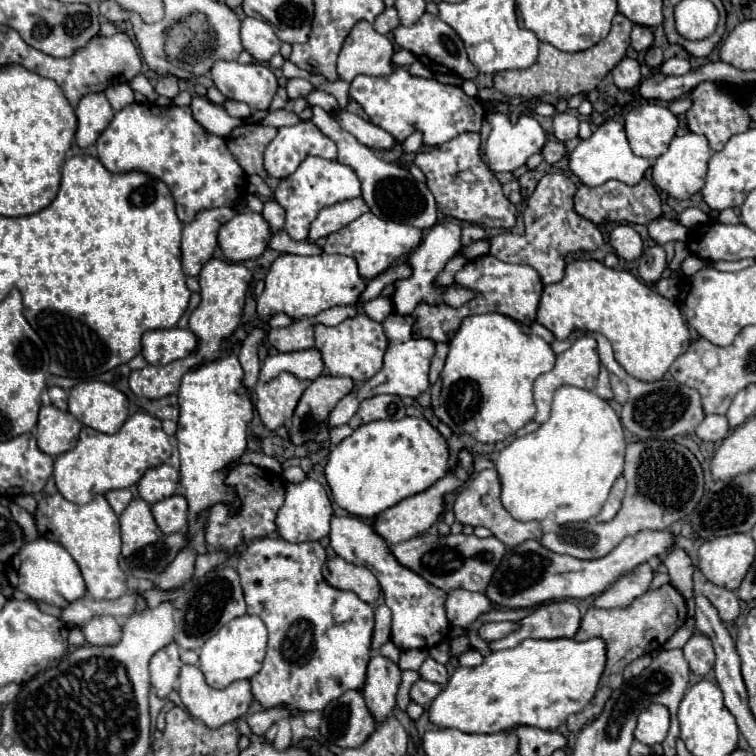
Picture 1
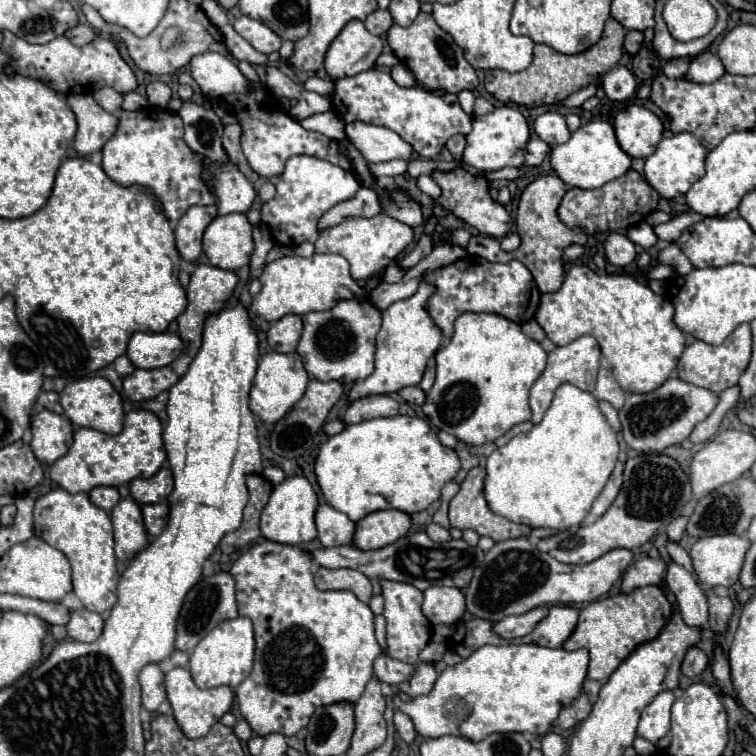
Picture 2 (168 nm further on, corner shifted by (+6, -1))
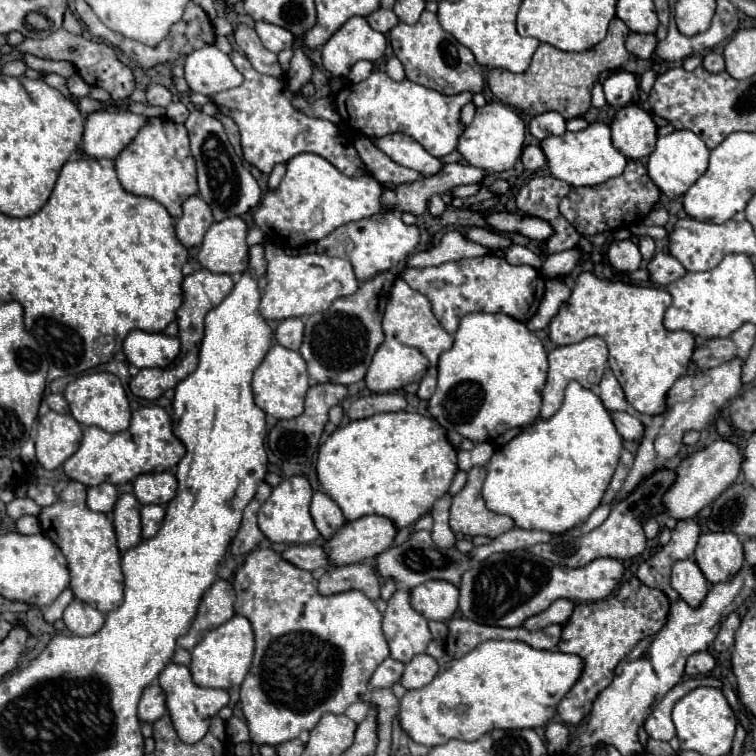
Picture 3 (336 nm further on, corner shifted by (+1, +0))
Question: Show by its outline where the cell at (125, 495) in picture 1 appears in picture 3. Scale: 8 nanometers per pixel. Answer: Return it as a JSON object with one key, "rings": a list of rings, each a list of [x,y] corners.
{"rings":[[[109,482],[87,488],[87,508],[95,510],[95,512],[111,512],[117,498],[119,498],[119,492]]]}

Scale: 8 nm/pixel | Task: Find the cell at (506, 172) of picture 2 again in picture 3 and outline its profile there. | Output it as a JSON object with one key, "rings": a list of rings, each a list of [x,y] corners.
{"rings":[[[469,184],[469,186],[457,186],[457,188],[451,188],[447,194],[451,194],[453,198],[457,198],[457,196],[461,196],[461,198],[465,198],[465,196],[473,196],[477,190],[481,188],[481,184]]]}

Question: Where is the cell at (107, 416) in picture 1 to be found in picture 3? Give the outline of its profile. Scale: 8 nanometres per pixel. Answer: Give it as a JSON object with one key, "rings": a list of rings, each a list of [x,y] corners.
{"rings":[[[93,372],[93,374],[83,374],[65,388],[65,398],[69,402],[71,414],[79,424],[85,426],[99,426],[107,432],[123,432],[129,428],[131,420],[131,410],[129,410],[129,400],[127,394],[115,374],[109,372]]]}

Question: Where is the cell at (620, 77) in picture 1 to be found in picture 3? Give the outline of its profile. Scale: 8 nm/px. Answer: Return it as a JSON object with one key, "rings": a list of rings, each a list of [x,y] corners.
{"rings":[[[619,72],[603,82],[607,104],[613,108],[627,106],[637,90],[637,80],[631,72]]]}

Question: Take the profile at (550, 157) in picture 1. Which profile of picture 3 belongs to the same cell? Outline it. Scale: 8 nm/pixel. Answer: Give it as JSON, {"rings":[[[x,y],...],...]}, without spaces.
{"rings":[[[527,146],[521,154],[521,162],[523,162],[525,170],[537,170],[545,164],[545,154],[541,152],[539,146]]]}

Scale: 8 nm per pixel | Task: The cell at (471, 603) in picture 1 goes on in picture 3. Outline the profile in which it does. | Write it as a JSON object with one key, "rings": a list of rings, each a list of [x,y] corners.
{"rings":[[[423,582],[409,592],[411,606],[427,620],[449,620],[457,612],[459,590],[451,582]]]}

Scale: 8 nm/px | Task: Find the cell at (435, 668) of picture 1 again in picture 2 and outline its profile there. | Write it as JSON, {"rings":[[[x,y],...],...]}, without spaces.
{"rings":[[[382,653],[374,661],[374,673],[382,683],[398,685],[398,683],[404,683],[406,679],[410,679],[410,675],[414,675],[414,665],[402,663],[398,659],[390,659],[390,655]]]}

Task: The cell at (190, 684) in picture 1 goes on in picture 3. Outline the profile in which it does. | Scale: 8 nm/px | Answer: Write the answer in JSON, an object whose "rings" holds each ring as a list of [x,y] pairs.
{"rings":[[[167,664],[163,672],[159,674],[159,686],[165,692],[167,698],[167,710],[171,716],[171,722],[179,734],[179,738],[187,744],[199,742],[207,730],[209,730],[209,718],[213,718],[223,706],[229,702],[229,694],[225,690],[215,690],[215,688],[201,688],[191,680],[191,672],[187,666],[181,664]]]}

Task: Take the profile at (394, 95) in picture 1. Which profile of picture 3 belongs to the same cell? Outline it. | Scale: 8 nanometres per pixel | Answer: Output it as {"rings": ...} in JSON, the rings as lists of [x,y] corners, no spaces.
{"rings":[[[375,70],[367,80],[349,86],[345,110],[349,114],[349,122],[369,138],[383,138],[387,134],[401,132],[417,140],[429,154],[443,158],[455,150],[457,138],[465,130],[459,122],[459,112],[467,102],[471,102],[471,94],[443,96],[437,90],[427,90],[407,78],[395,82],[385,72]]]}

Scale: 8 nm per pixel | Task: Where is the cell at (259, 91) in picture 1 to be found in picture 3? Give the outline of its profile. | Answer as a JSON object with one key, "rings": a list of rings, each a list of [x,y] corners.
{"rings":[[[215,44],[203,46],[185,58],[185,80],[193,92],[205,96],[235,88],[243,82],[227,54],[223,54]]]}

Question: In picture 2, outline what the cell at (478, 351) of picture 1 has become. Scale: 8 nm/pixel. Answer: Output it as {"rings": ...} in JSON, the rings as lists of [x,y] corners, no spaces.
{"rings":[[[464,313],[454,323],[454,335],[446,347],[436,353],[436,381],[426,393],[426,403],[422,405],[428,421],[468,445],[494,443],[514,425],[524,423],[532,417],[528,405],[528,393],[532,383],[546,367],[546,351],[528,335],[522,333],[520,325],[496,315],[496,313]]]}

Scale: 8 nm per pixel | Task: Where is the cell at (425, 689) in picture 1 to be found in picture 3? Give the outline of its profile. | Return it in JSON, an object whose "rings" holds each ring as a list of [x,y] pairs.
{"rings":[[[417,654],[409,664],[405,664],[405,670],[403,670],[403,676],[401,676],[401,684],[407,690],[423,688],[423,686],[427,686],[433,680],[437,670],[439,670],[439,666],[437,666],[437,660],[433,656]]]}

